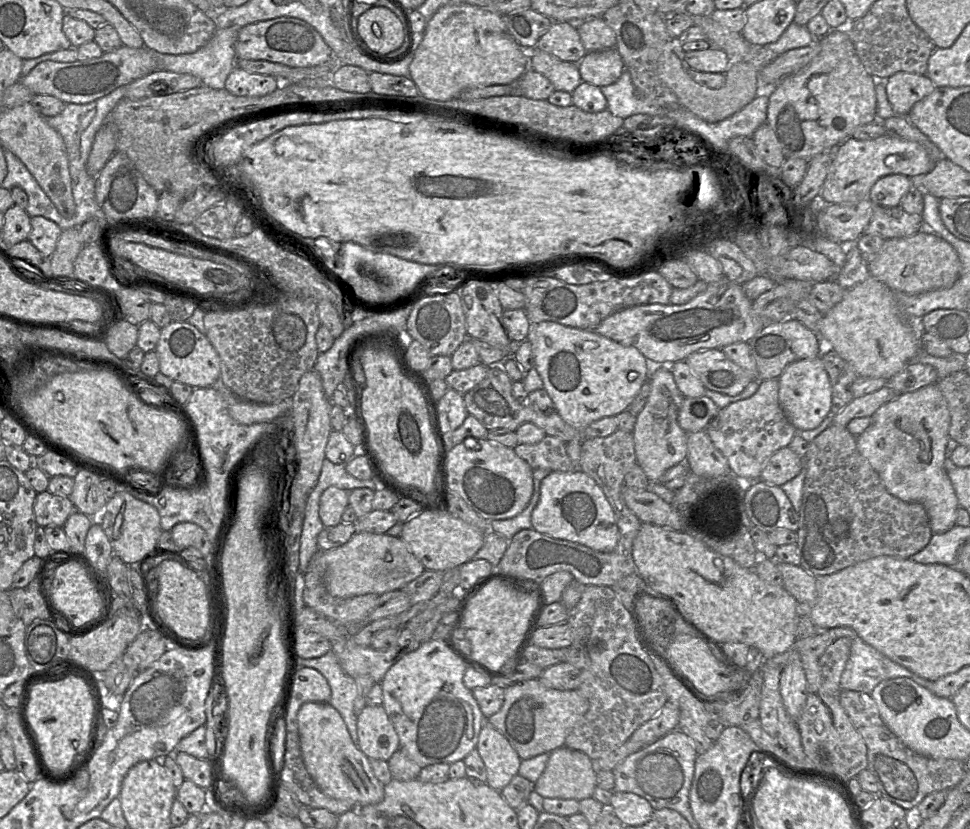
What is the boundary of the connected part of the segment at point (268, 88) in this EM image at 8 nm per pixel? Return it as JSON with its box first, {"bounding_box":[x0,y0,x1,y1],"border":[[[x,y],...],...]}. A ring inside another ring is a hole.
{"bounding_box":[225,66,280,97],"border":[[[235,66],[225,81],[225,89],[235,96],[261,97],[274,92],[280,84],[273,76],[250,73]]]}

